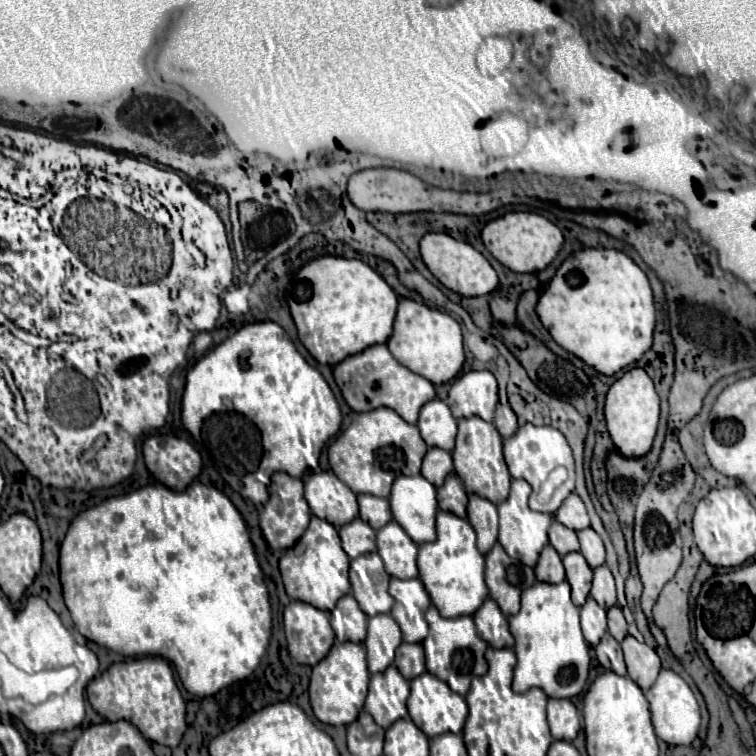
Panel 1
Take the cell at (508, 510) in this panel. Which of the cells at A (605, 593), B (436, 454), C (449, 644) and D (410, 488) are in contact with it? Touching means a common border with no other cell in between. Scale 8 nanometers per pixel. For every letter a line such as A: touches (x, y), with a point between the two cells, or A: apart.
A: apart
B: apart
C: apart
D: apart

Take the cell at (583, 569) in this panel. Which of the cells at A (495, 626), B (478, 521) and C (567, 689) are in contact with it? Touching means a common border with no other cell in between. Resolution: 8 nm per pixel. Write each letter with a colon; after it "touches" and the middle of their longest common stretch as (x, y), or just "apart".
A: apart
B: apart
C: touches (570, 594)

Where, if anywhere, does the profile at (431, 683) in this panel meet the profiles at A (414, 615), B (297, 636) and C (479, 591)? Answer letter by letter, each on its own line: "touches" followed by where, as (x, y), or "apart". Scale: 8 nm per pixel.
A: apart
B: apart
C: apart

